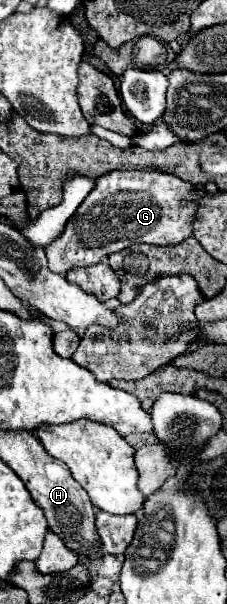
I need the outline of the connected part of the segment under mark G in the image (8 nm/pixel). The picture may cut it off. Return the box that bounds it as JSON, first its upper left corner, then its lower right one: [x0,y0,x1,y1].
[45,170,195,274]

